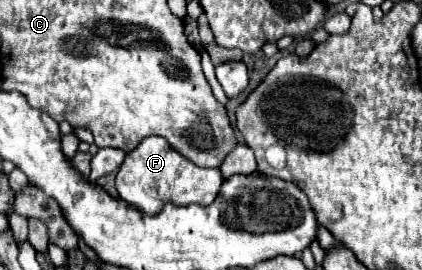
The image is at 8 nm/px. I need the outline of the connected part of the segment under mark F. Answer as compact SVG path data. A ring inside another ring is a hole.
M162 137L142 139L134 151L126 153L126 159L116 175L116 189L120 199L146 215L158 215L164 203L210 205L216 199L220 185L220 169L202 169L198 165L192 165Z

